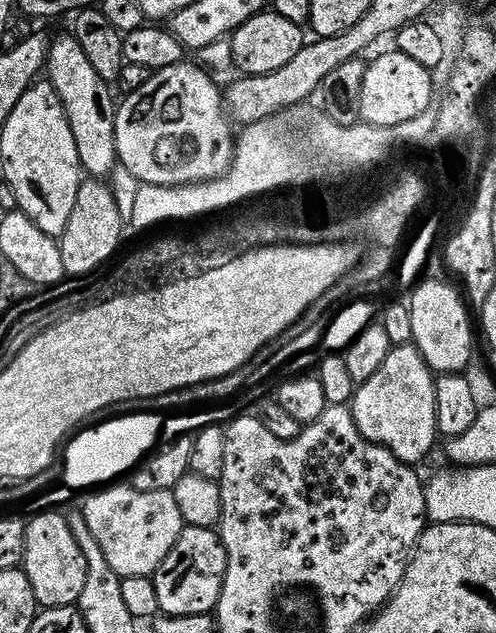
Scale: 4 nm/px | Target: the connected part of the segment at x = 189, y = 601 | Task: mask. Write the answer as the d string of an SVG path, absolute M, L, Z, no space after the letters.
M185 525L184 530L174 539L174 547L170 547L166 559L158 563L152 573L154 591L158 594L158 607L160 613L170 617L182 615L198 615L199 613L212 613L218 603L218 595L222 591L222 579L226 575L226 547L222 547L222 539L215 528L194 527Z

